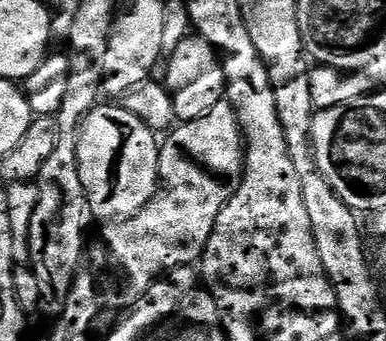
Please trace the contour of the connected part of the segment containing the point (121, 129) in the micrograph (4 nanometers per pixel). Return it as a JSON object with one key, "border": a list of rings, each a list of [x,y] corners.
{"border":[[[107,104],[111,105],[96,105],[85,119],[77,145],[77,161],[87,196],[87,208],[92,218],[100,217],[103,223],[124,221],[137,215],[161,188],[160,142],[156,134],[145,127],[137,115],[129,115],[129,111],[118,104]]]}

